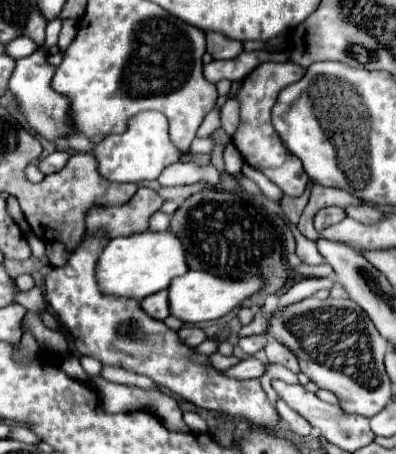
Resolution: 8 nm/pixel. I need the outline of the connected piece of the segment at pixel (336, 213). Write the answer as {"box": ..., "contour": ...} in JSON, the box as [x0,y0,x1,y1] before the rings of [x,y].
{"box":[314,206,345,232],"contour":[[[331,206],[331,208],[323,208],[319,210],[314,218],[314,227],[317,232],[321,232],[323,228],[329,228],[337,222],[341,222],[345,218],[345,212],[343,208],[337,208],[337,206]]]}

